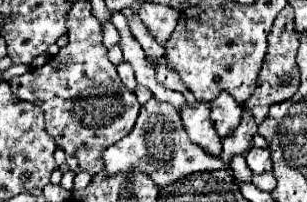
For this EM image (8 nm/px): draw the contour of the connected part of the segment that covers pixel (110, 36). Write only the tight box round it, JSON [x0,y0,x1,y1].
[102,23,120,47]

